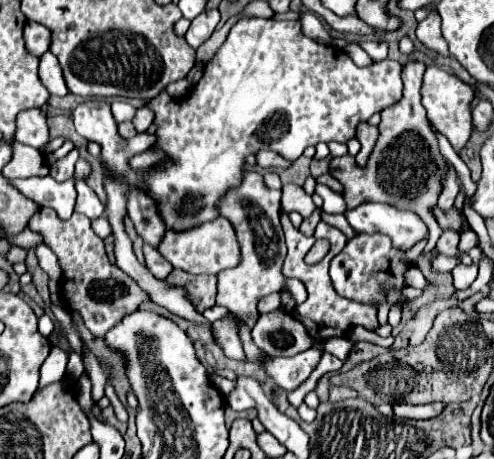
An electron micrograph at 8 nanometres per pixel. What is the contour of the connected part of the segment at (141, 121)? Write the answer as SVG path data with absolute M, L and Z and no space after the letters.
M142 107L136 111L132 123L138 133L145 132L153 123L154 113L147 107Z

